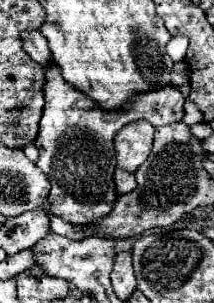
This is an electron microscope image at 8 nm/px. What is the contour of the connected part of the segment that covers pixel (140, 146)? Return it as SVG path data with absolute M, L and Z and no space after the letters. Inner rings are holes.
M145 120L123 126L113 140L115 154L117 154L117 166L127 172L135 172L147 160L151 152L153 132L155 128Z

